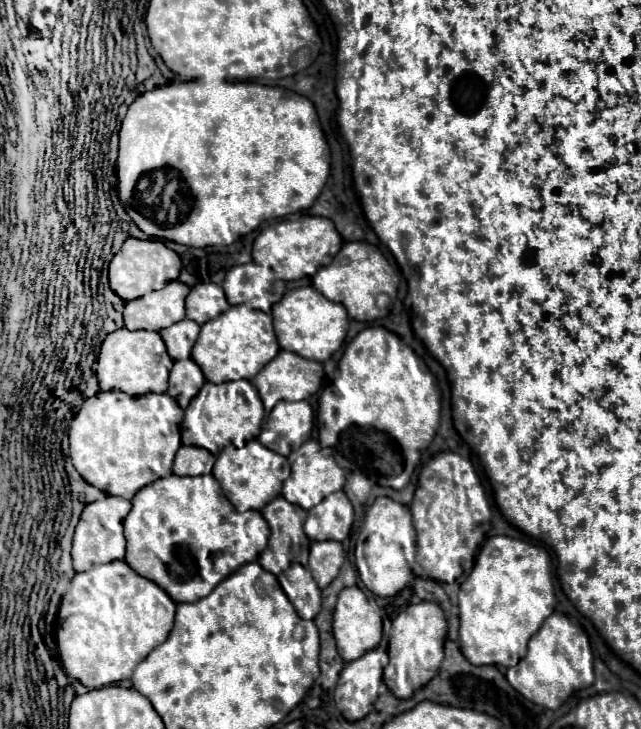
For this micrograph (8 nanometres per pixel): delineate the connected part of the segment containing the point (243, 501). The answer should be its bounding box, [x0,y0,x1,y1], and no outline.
[213,440,289,512]

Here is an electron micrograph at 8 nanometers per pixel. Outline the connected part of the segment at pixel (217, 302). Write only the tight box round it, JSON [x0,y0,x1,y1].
[185,282,229,324]

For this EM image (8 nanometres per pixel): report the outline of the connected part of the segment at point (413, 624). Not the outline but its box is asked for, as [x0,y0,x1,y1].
[383,602,447,698]

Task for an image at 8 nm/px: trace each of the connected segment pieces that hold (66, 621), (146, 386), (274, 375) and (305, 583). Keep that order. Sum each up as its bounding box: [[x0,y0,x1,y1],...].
[[57,560,177,688],[97,330,173,396],[253,350,325,415],[278,564,321,620]]

